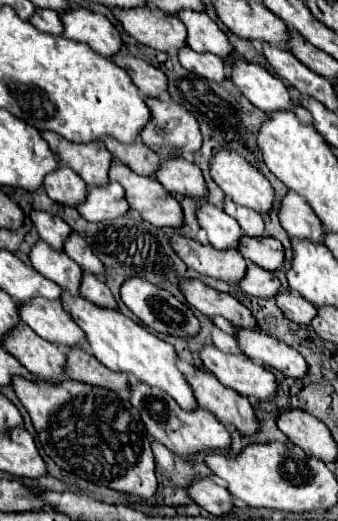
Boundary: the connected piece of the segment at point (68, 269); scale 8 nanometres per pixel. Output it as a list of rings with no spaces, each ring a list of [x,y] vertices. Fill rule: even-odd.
[[[38,241],[30,251],[30,263],[40,275],[52,279],[70,295],[78,295],[78,285],[82,283],[82,269],[64,251],[54,251],[44,241]]]

